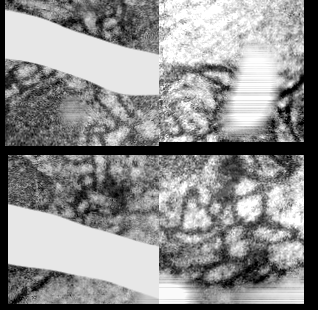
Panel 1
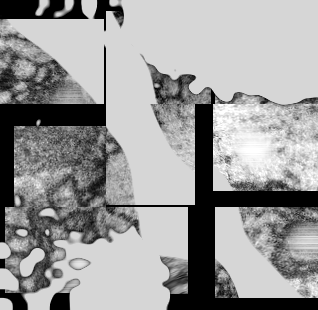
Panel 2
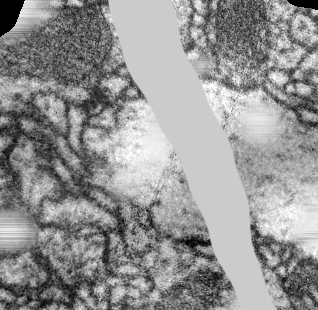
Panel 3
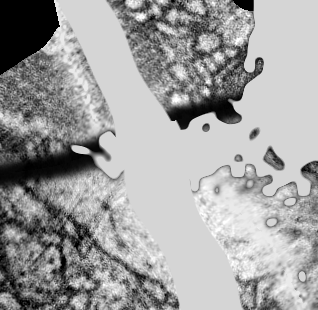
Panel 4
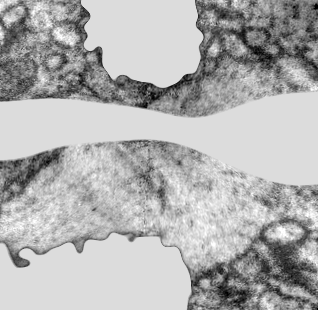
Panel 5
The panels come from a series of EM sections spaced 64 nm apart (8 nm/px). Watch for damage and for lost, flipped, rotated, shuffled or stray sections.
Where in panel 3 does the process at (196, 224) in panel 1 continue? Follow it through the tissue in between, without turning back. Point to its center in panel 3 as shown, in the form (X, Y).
(49, 106)

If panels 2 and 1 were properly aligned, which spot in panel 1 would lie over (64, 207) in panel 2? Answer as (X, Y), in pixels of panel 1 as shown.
(203, 260)

